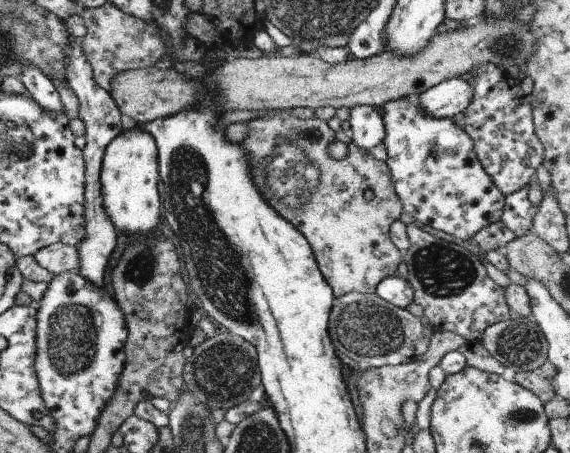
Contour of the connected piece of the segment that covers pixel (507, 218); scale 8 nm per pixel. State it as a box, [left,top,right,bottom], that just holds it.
[500,186,534,238]

